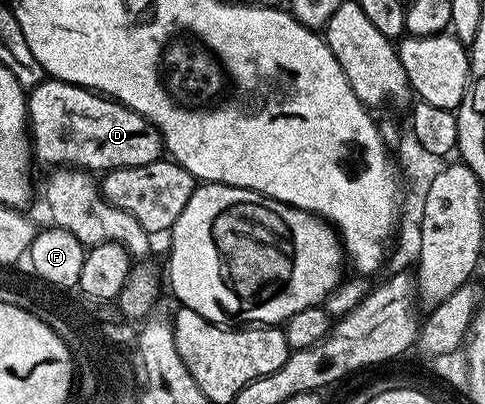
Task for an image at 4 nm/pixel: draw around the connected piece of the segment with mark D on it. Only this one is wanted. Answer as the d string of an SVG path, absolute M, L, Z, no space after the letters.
M45 77L37 87L27 92L28 97L28 131L30 132L30 151L40 163L45 163L48 169L57 167L78 167L93 173L107 173L119 167L134 165L150 165L155 159L165 154L164 141L156 128L147 123L134 109L79 87L61 79Z

